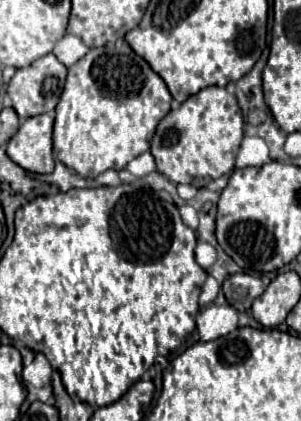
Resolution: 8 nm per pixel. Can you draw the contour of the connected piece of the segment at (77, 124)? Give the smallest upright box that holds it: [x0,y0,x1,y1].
[53,43,171,177]

